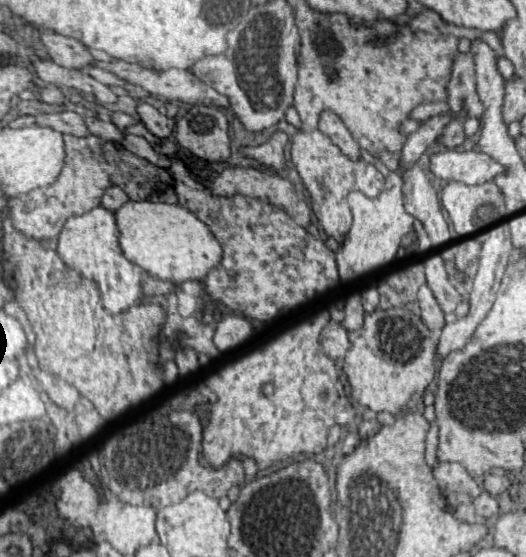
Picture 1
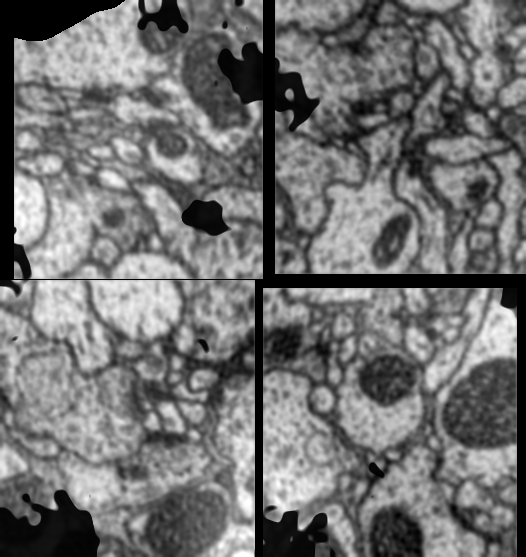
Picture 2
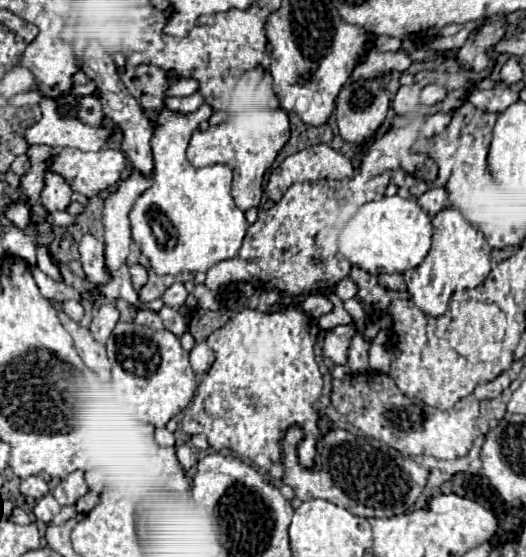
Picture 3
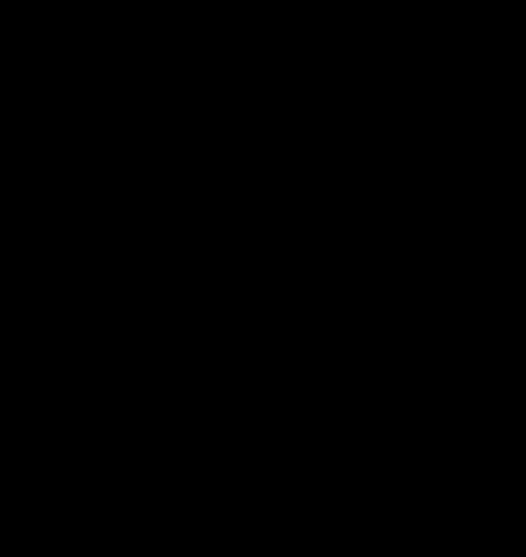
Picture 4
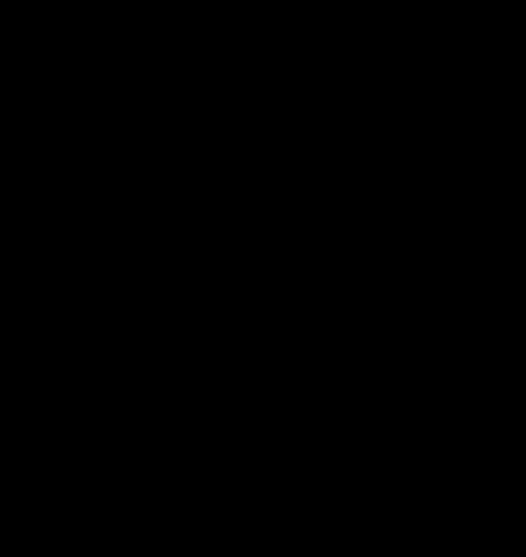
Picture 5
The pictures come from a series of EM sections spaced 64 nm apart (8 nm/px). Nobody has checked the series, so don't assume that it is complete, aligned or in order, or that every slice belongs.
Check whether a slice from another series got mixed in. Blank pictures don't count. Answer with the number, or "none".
none

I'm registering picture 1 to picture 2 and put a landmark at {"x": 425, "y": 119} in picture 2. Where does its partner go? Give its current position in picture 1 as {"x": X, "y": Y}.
{"x": 448, "y": 134}

